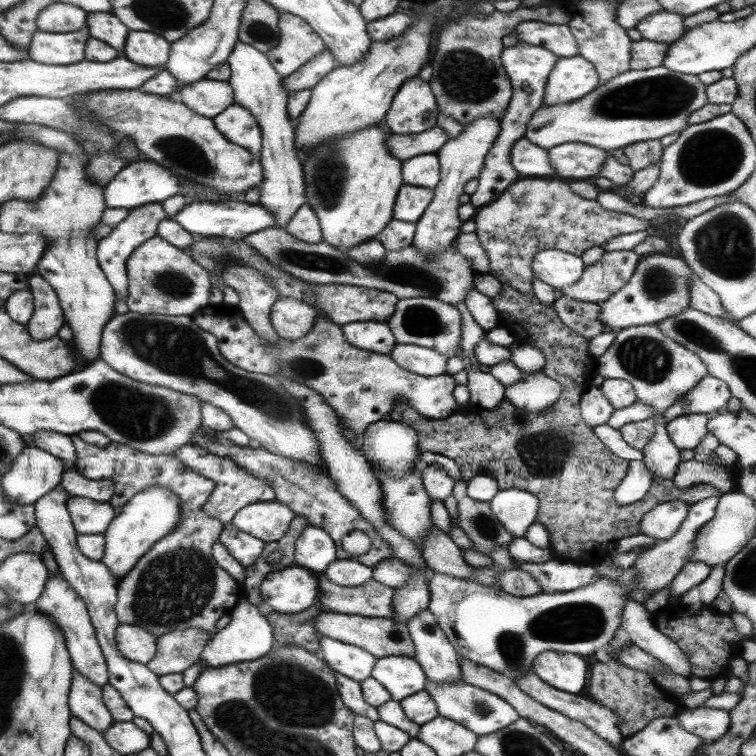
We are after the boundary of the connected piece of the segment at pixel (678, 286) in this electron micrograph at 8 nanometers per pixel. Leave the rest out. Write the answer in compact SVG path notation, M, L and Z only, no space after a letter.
M664 253L642 256L628 284L624 285L606 303L601 304L602 309L598 316L604 322L604 326L610 326L610 329L615 331L636 326L656 325L689 308L690 279L694 279L694 276L686 260L678 256Z

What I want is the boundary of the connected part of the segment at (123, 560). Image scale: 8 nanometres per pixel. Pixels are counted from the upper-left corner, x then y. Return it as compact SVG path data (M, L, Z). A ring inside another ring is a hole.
M150 486L146 491L136 494L122 508L118 515L110 522L105 531L105 551L102 563L110 570L118 581L128 575L136 566L138 560L146 555L158 541L164 539L166 534L173 532L181 518L180 500L174 492L162 486Z

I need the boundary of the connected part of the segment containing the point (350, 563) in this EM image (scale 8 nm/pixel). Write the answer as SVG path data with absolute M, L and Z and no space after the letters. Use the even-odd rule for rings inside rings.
M337 559L323 574L338 586L357 587L373 579L373 568L361 564L357 559Z

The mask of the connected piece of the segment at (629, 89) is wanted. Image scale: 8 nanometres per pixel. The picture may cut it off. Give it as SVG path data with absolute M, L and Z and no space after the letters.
M664 66L641 71L630 69L599 85L593 92L575 102L543 105L538 108L528 121L525 137L546 151L566 143L589 144L606 152L623 150L634 143L656 139L660 141L667 134L682 132L688 126L688 115L706 103L707 87L696 76L672 72Z

